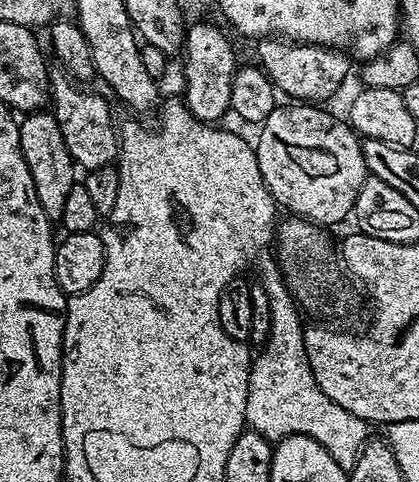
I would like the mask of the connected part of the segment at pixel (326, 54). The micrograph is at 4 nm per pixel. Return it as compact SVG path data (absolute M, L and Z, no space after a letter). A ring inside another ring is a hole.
M269 37L255 44L259 66L270 77L281 96L292 101L313 105L323 104L323 99L332 99L336 90L348 75L350 59L343 50L334 47L316 47L313 43L294 43L279 37Z

